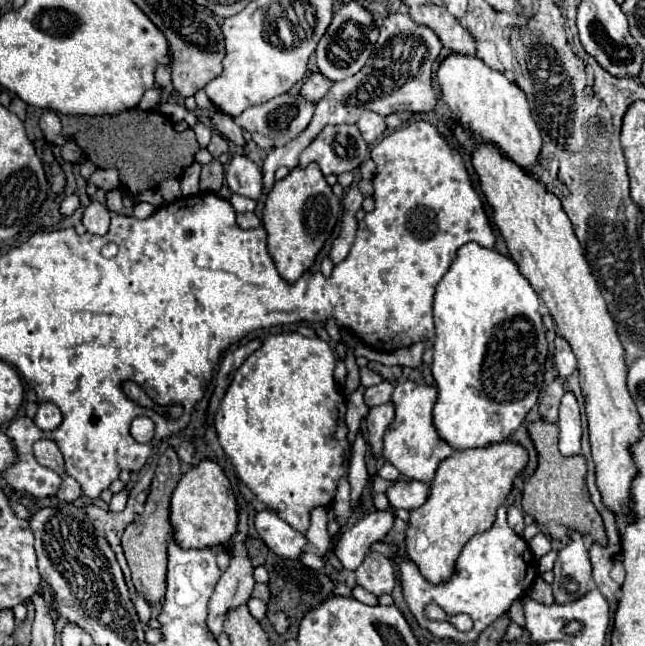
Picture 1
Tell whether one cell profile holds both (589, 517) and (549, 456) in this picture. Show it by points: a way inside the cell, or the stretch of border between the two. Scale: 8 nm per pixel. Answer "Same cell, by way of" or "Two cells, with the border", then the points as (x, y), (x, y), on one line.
Same cell, by way of (567, 492)

